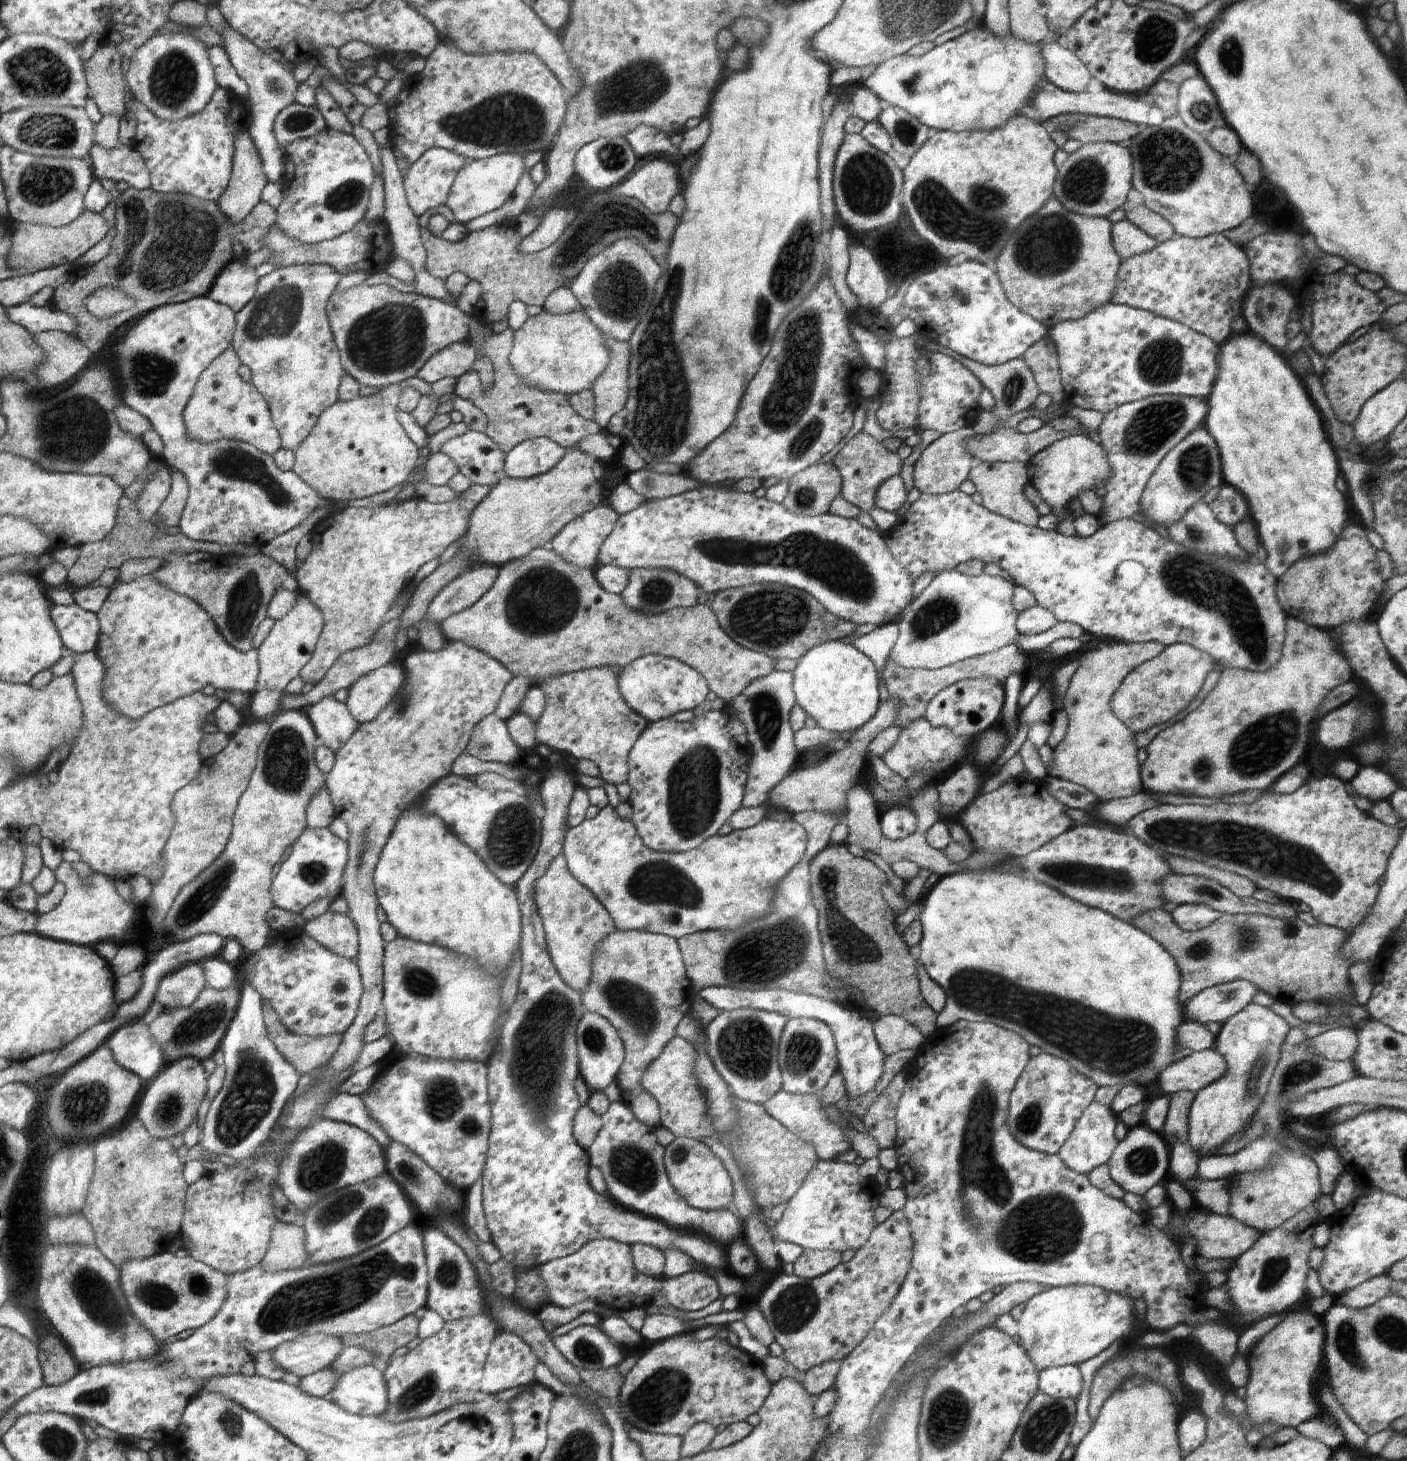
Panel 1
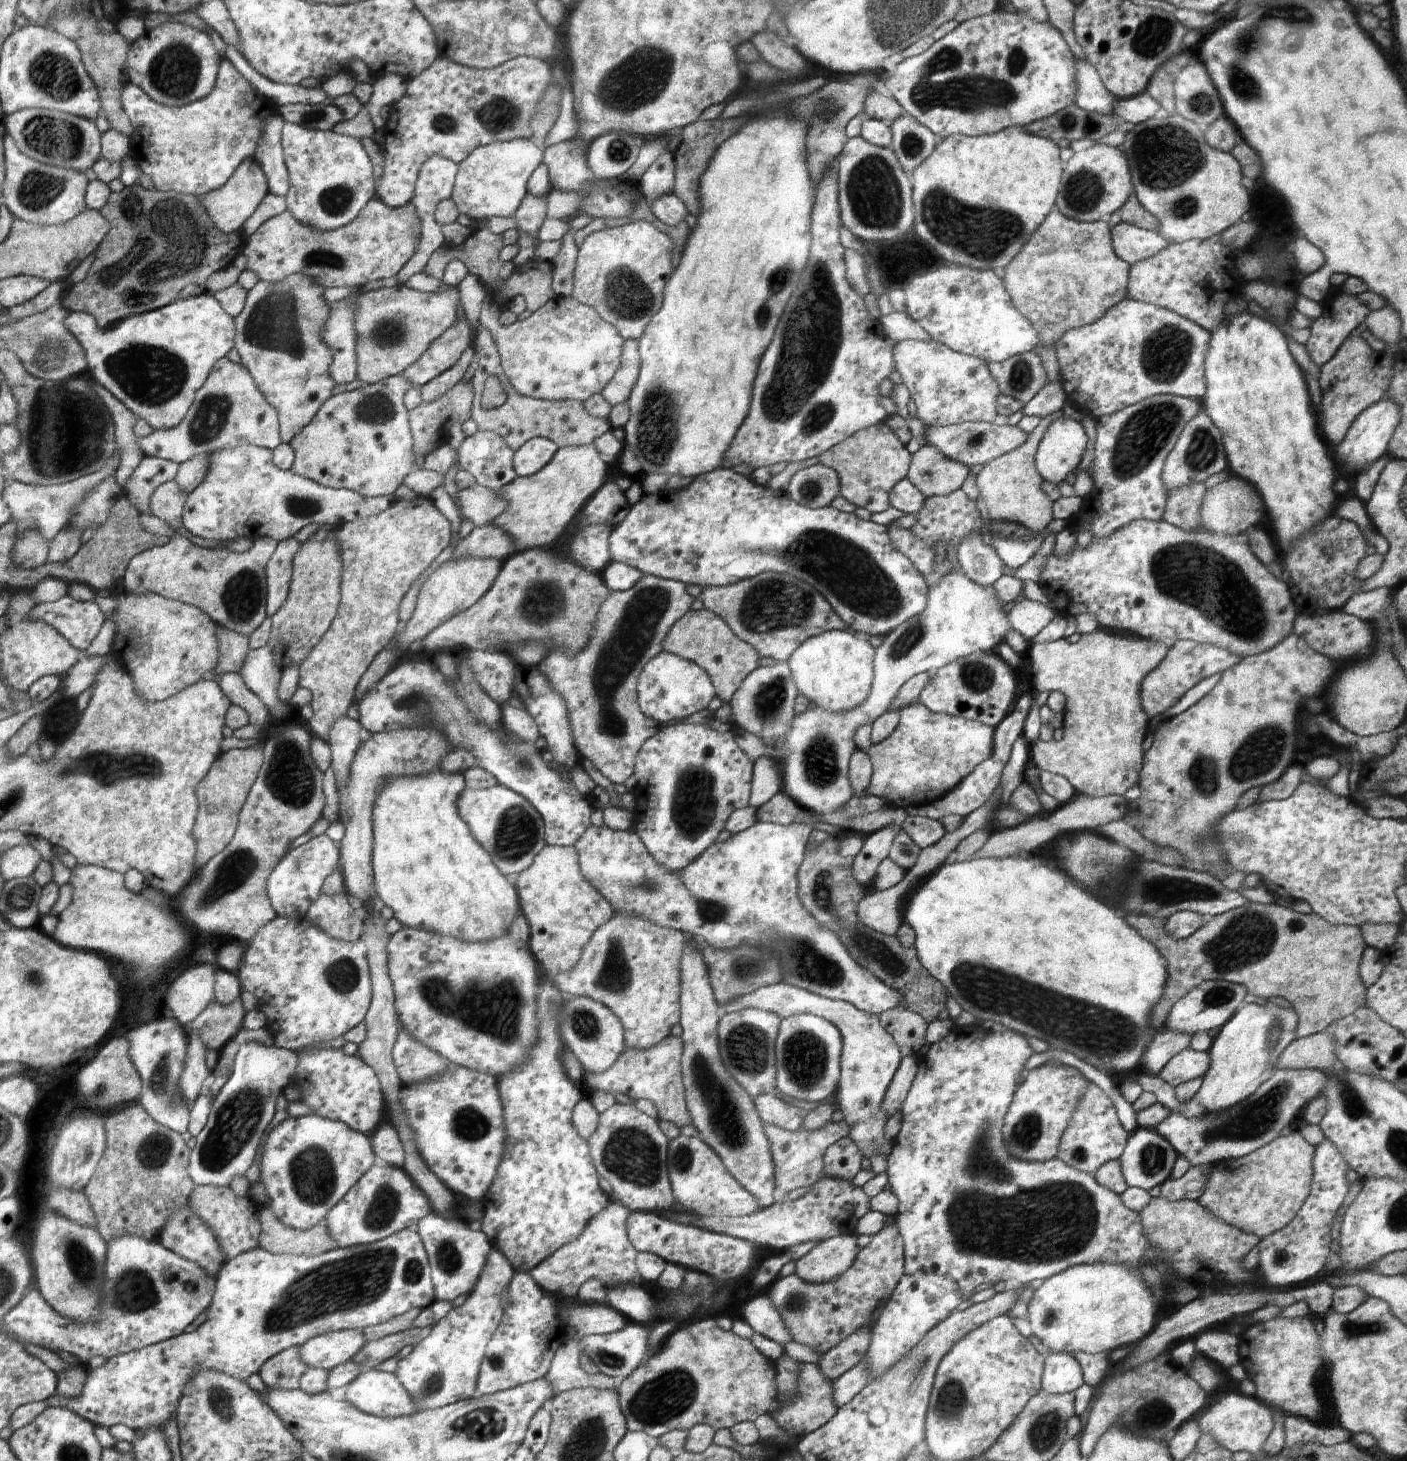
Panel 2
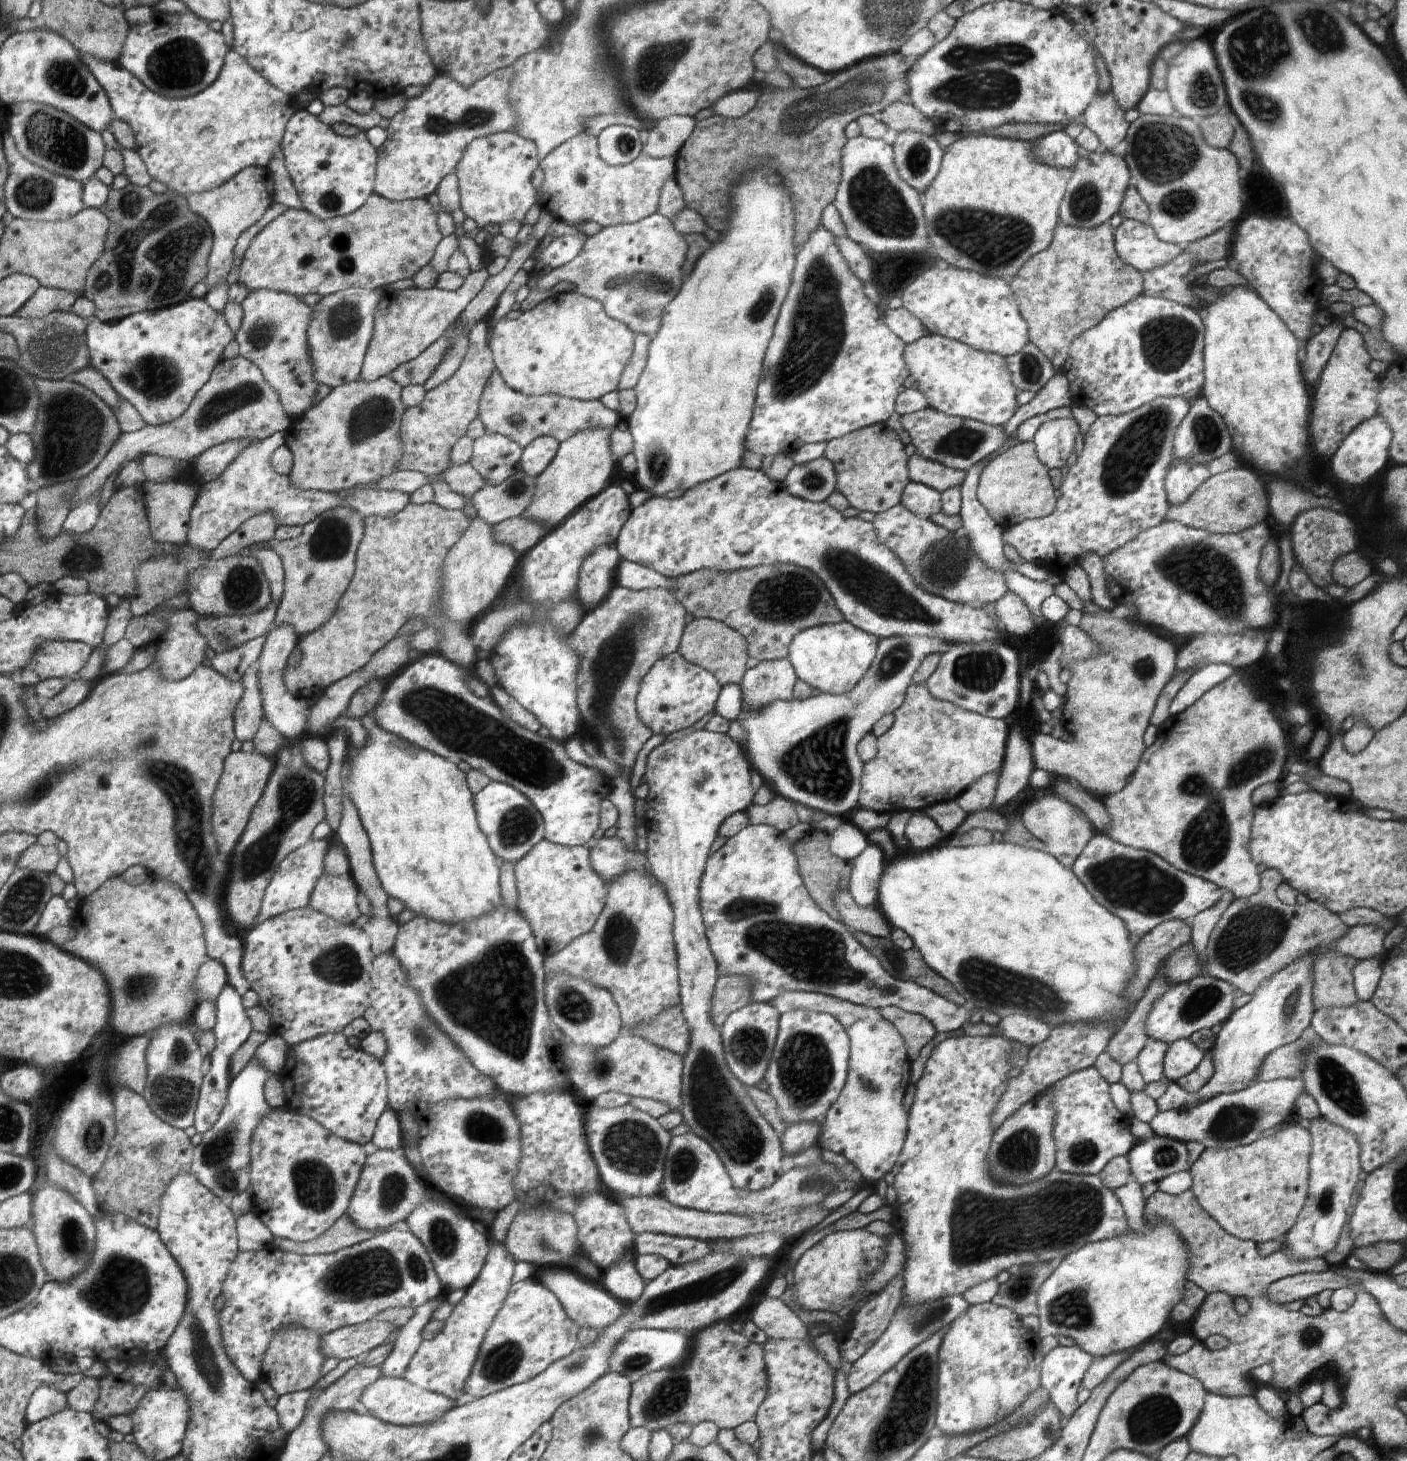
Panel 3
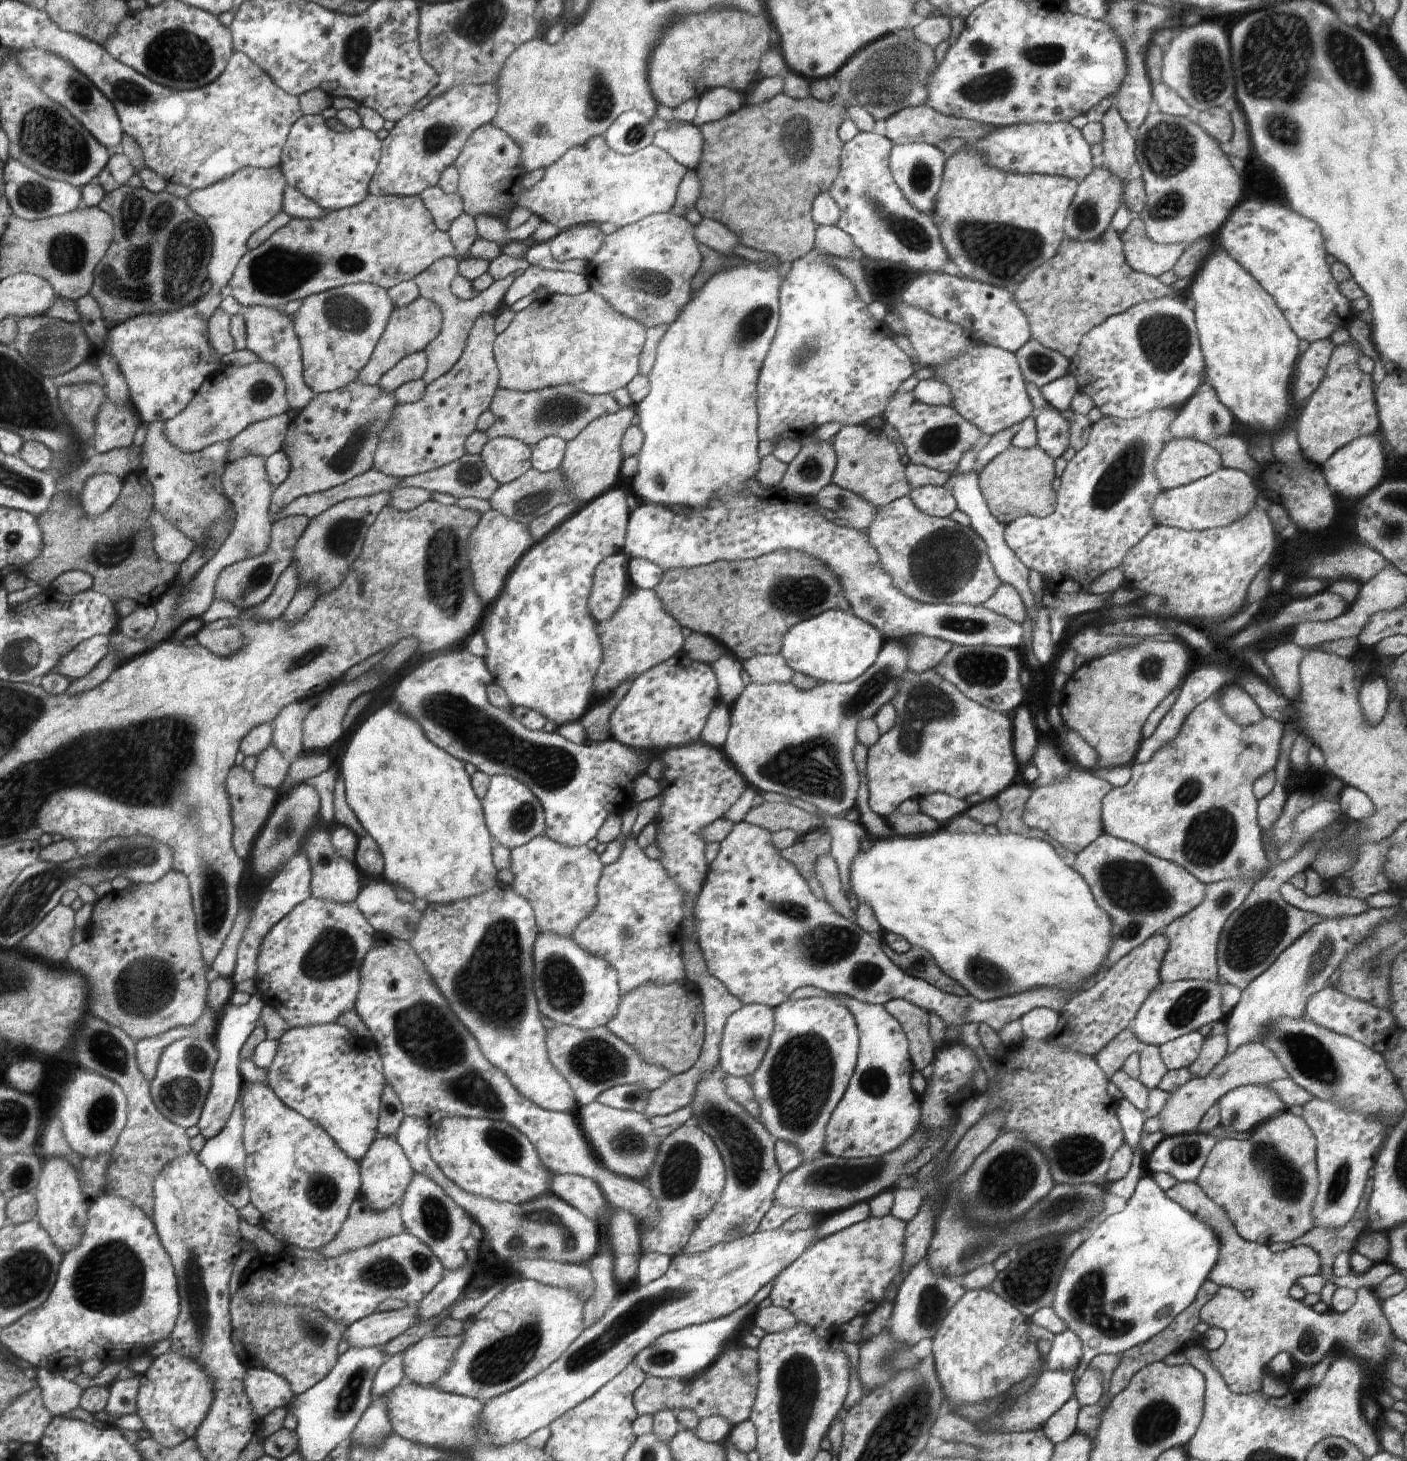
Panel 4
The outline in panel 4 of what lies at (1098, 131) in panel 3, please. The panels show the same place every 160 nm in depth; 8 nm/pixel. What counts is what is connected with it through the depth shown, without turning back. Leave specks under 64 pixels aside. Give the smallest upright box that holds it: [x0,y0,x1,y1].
[1100,105,1136,181]

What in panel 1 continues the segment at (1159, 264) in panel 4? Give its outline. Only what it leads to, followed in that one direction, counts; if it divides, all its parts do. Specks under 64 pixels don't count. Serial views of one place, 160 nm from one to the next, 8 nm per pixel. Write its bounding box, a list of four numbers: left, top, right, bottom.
[1113,219,1159,260]

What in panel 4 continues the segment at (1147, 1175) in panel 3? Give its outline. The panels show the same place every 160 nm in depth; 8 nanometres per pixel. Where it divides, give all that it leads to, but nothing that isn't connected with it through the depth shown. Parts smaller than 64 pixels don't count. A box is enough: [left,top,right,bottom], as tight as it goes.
[1148,1132,1240,1182]

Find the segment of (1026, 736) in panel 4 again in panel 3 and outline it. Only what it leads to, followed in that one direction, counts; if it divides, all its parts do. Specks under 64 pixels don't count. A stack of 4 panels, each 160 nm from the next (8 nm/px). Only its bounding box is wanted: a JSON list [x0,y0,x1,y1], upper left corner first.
[989,615,1176,867]

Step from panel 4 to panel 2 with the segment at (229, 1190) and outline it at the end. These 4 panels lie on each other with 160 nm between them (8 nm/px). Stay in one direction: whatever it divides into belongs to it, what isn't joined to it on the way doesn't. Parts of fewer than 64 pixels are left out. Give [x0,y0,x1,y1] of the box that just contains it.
[189,1042,299,1186]

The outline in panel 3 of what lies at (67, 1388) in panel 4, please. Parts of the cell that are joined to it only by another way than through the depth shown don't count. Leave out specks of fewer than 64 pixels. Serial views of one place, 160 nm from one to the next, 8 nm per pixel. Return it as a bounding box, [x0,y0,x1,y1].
[27,1386,69,1425]

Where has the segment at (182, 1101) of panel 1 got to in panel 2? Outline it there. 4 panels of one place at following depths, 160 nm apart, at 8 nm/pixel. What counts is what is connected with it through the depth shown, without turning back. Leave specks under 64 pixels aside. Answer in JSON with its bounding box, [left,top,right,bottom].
[180,1033,210,1103]

